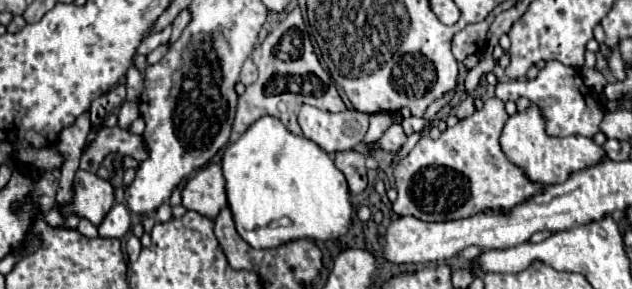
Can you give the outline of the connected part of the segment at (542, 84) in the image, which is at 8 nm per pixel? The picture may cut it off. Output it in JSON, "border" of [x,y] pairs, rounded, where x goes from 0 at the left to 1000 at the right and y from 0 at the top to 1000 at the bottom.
{"border":[[[866,211],[866,225],[853,246],[850,273],[843,280],[815,273],[802,287],[790,287],[783,329],[796,349],[818,349],[821,336],[840,343],[840,356],[856,370],[866,412],[866,460],[875,474],[897,474],[897,467],[941,474],[948,460],[948,426],[954,419],[957,398],[945,329],[922,287],[919,253],[884,211]]]}

